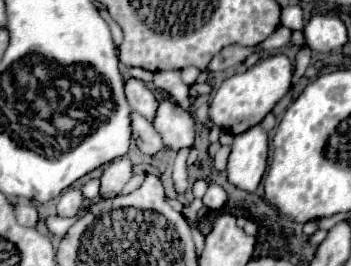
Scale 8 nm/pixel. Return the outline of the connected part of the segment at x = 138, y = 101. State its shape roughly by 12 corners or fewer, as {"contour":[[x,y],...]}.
{"contour":[[136,78],[126,82],[130,108],[154,120],[156,94]]}

